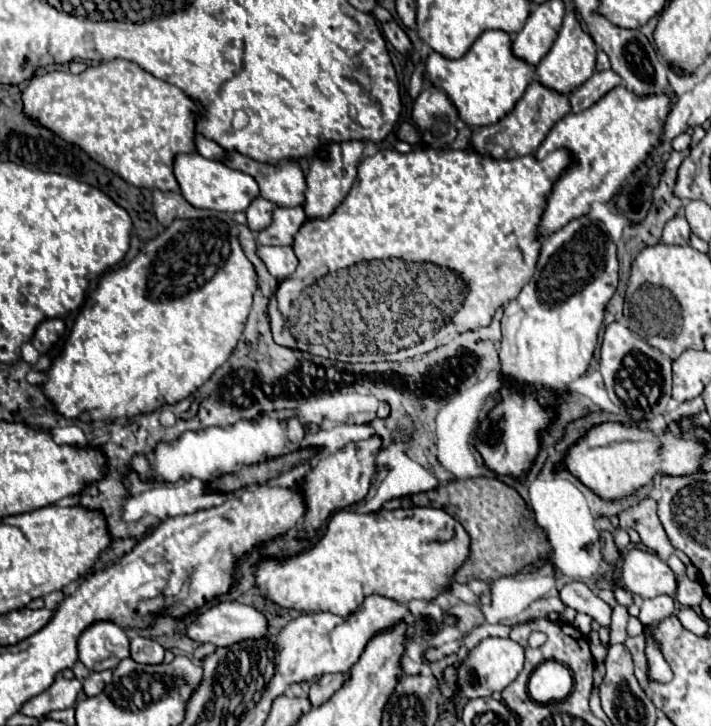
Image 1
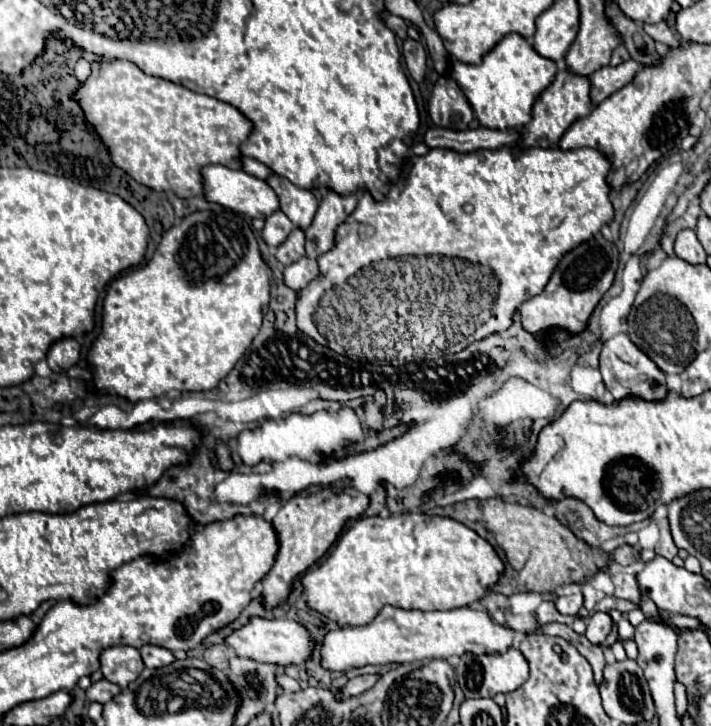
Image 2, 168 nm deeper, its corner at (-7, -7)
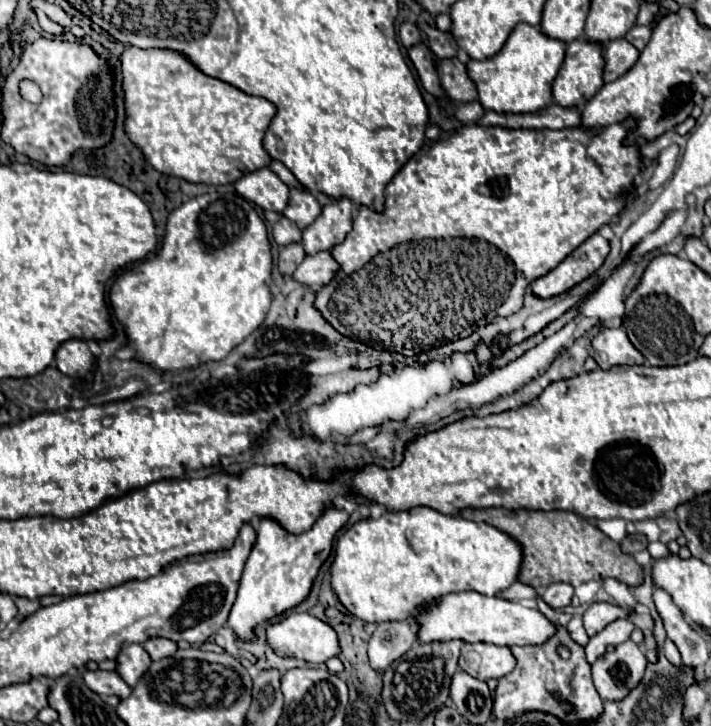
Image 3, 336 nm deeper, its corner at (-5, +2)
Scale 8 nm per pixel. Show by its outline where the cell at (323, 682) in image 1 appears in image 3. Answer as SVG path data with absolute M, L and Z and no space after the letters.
M415 621L379 623L369 639L369 663L373 669L387 669L397 657L417 643L419 625Z

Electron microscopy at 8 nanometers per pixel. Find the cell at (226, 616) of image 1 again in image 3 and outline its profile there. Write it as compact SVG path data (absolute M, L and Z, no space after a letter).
M291 613L287 619L271 625L267 629L267 639L273 651L281 657L297 657L307 663L325 663L331 657L337 657L341 653L337 633L331 625L325 621L313 617L311 613Z

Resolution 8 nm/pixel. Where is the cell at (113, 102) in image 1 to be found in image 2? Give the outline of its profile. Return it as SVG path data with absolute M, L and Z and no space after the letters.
M97 60L91 64L91 76L75 90L73 98L79 102L85 122L93 128L97 138L105 144L113 164L125 170L135 182L157 190L173 192L179 198L193 198L203 194L201 168L207 164L223 164L241 168L239 144L251 132L251 122L231 104L219 102L205 94L191 92L179 84L145 74L129 60Z

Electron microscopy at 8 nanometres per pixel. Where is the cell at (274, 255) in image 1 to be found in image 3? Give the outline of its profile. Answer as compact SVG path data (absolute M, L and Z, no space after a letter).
M321 251L313 257L305 257L305 261L297 267L293 273L293 279L297 279L303 285L309 287L325 287L339 271L339 263L333 259L329 251Z

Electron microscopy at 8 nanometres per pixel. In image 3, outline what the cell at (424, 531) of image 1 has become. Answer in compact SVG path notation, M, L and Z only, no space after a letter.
M415 507L411 511L387 511L377 521L359 521L337 541L337 559L331 565L331 585L339 601L359 619L407 621L417 617L431 601L459 591L479 591L485 595L501 595L517 581L523 561L523 547L511 535L487 523L475 523L463 517L443 515L431 507Z

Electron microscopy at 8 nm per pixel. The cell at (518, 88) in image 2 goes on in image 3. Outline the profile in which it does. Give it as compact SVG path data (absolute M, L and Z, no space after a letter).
M519 23L509 35L503 49L485 61L469 61L469 77L479 91L479 101L485 109L497 113L533 113L545 109L553 101L553 81L565 59L565 43L547 37L529 23Z

